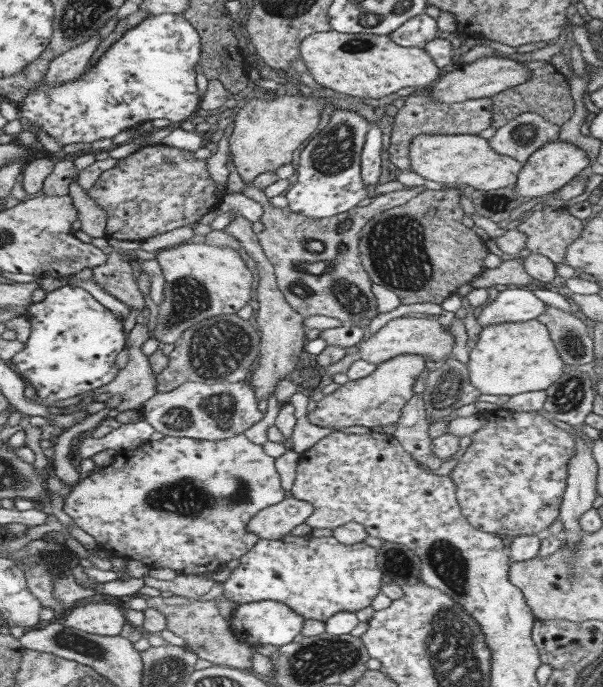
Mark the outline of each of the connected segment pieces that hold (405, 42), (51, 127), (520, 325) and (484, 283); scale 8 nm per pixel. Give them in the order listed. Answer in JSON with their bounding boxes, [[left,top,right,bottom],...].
[[389,13,438,49],[19,13,202,144],[466,319,566,396],[469,259,534,288]]

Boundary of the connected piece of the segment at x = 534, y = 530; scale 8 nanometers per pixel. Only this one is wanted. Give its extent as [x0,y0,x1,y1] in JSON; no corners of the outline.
[450,407,575,538]

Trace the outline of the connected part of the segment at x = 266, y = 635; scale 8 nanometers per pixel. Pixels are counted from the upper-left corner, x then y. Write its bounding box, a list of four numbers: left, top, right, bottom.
[230,600,305,648]

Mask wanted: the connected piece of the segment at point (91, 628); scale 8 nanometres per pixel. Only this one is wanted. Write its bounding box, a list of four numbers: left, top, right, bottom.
[61,602,127,636]

